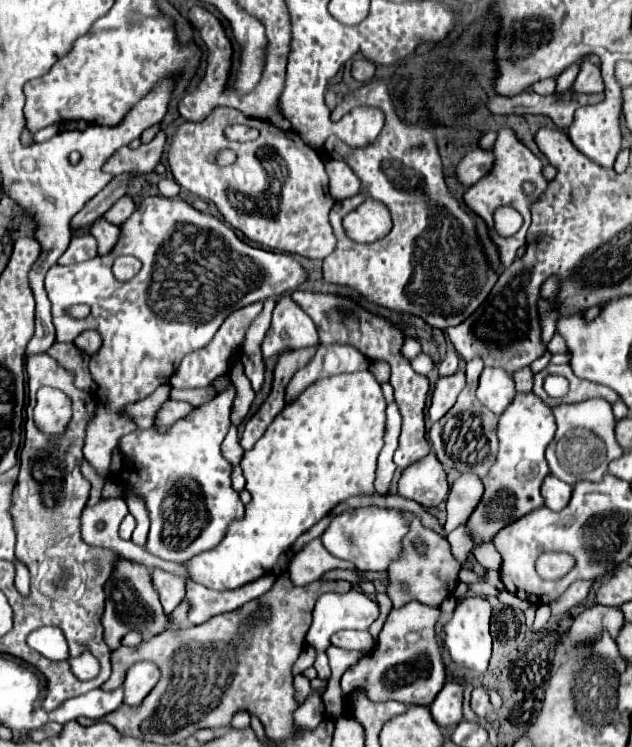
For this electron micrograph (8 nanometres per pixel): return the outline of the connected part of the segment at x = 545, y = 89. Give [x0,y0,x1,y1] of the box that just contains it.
[532,78,556,96]

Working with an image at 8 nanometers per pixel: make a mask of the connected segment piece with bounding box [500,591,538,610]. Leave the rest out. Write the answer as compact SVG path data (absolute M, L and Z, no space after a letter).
M502 591L500 593L500 601L506 606L519 608L521 610L526 610L529 607L532 607L534 610L538 608L538 604L531 603L526 599L520 599L517 595L508 593L508 591Z

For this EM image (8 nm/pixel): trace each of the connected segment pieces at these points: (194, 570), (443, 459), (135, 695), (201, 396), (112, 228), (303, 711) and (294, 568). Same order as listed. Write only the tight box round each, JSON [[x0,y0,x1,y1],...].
[[186,371,386,591],[428,357,498,477],[126,661,160,705],[170,387,216,407],[92,219,120,255],[294,689,324,729],[288,539,356,585]]

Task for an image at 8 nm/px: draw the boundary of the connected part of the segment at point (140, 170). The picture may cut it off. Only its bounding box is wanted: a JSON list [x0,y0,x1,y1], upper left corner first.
[104,131,166,175]

